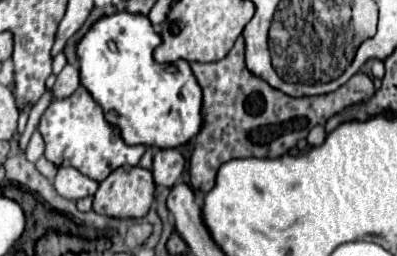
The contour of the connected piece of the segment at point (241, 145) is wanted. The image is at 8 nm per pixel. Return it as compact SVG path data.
M239 37L235 47L227 57L213 63L193 63L191 69L203 89L203 129L195 139L195 151L189 161L189 177L191 187L203 193L209 193L215 185L217 169L241 157L281 157L297 141L305 139L315 125L325 125L325 121L339 113L343 107L365 101L373 95L375 87L371 77L365 73L353 75L343 87L333 93L319 97L289 97L277 89L273 89L263 79L255 77L245 67L245 39Z

